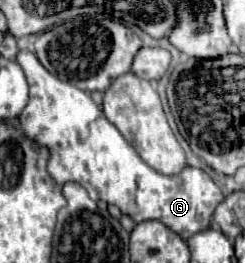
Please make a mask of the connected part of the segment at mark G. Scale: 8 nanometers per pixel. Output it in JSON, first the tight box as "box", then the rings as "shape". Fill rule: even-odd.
{"box":[17,52,225,240],"shape":[[[19,52],[17,64],[23,68],[29,84],[29,102],[19,120],[23,132],[33,142],[49,148],[51,158],[47,170],[57,186],[77,182],[87,190],[91,200],[103,200],[117,206],[137,224],[145,220],[161,220],[183,240],[189,240],[189,236],[211,226],[213,212],[225,196],[203,170],[187,166],[175,176],[155,172],[105,118],[103,98],[101,106],[97,106],[91,98],[91,90],[79,90],[73,84],[59,80],[47,72],[31,52]]]}

